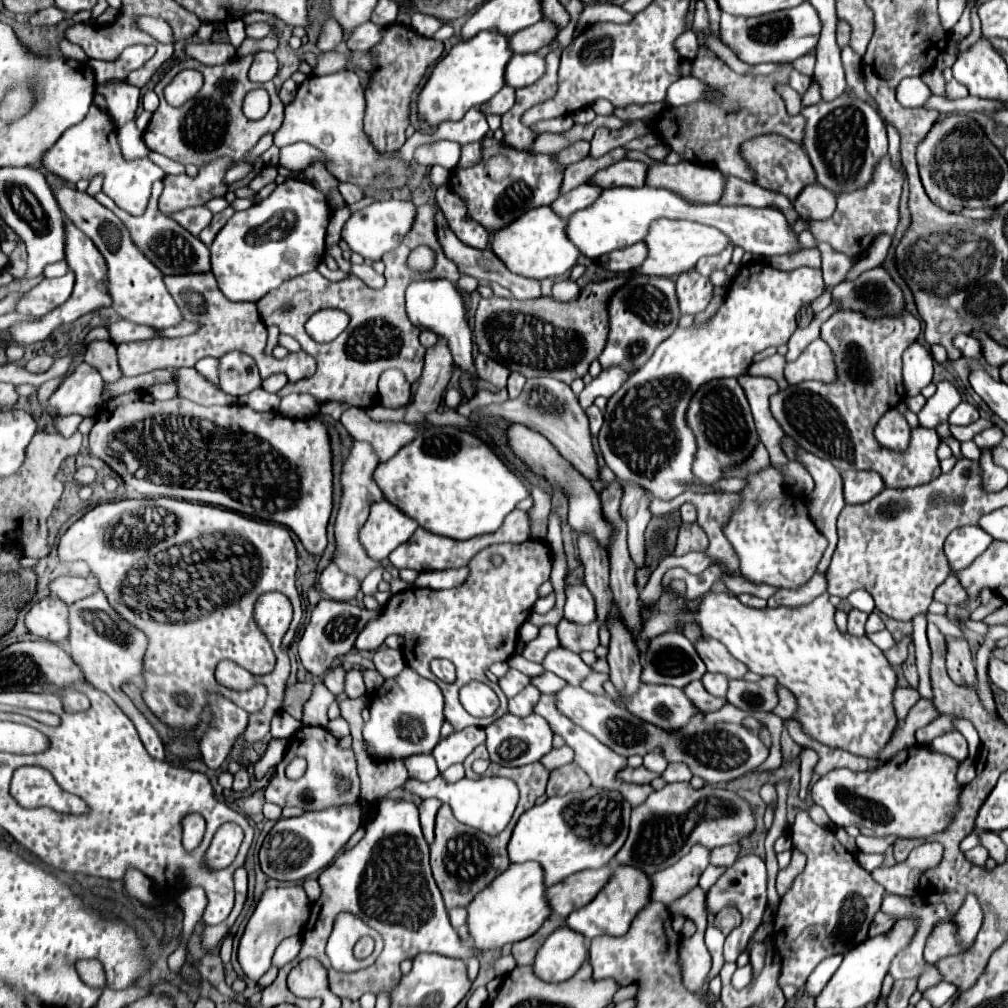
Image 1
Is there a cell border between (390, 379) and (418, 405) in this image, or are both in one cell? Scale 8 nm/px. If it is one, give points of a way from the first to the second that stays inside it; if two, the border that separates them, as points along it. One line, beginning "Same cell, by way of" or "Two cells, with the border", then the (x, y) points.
Two cells, with the border (379, 402), (385, 408), (402, 408), (403, 406), (405, 406), (405, 404), (408, 404), (409, 400), (411, 399), (411, 383)

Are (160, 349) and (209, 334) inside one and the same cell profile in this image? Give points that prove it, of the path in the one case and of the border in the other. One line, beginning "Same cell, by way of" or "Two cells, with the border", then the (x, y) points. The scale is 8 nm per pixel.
Same cell, by way of (185, 350)

